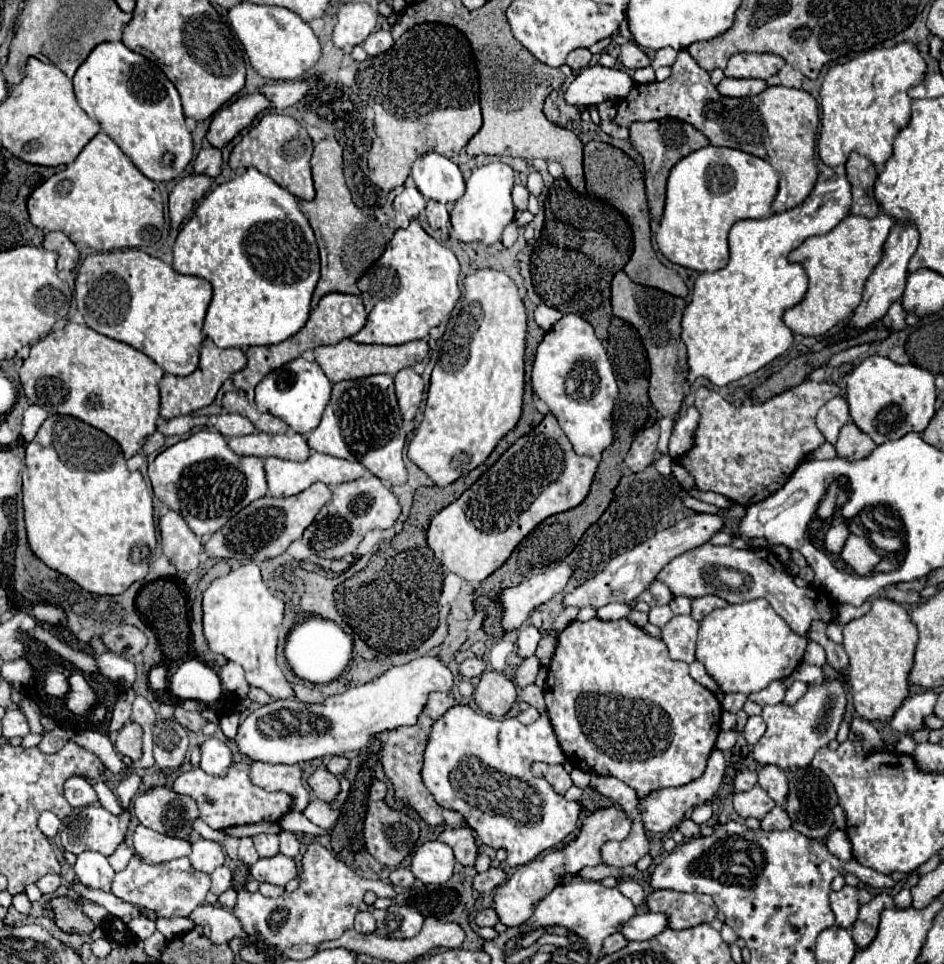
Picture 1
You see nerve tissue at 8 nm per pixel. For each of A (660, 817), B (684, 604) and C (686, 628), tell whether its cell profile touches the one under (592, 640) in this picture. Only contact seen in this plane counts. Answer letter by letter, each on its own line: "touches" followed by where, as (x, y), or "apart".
A: touches (687, 782)
B: apart
C: touches (669, 654)

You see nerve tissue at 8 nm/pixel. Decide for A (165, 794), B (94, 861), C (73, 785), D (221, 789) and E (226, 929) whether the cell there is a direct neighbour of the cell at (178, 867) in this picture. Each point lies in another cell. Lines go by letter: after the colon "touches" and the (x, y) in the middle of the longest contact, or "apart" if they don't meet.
A: apart
B: touches (112, 881)
C: apart
D: apart
E: touches (195, 908)

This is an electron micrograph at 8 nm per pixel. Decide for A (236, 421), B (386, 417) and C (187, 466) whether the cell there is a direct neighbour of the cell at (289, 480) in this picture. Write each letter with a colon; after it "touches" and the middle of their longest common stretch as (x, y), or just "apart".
A: apart
B: touches (340, 457)
C: touches (265, 476)

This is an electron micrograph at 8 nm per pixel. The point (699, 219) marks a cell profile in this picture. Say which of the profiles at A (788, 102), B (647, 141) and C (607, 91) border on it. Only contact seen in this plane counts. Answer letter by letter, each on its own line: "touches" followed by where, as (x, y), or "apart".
A: touches (760, 158)
B: touches (669, 174)
C: apart

